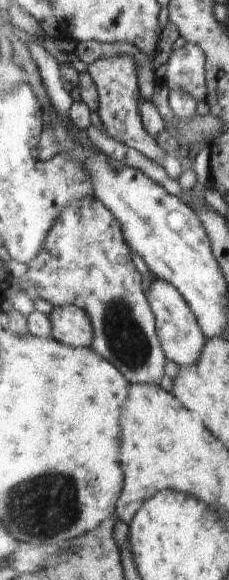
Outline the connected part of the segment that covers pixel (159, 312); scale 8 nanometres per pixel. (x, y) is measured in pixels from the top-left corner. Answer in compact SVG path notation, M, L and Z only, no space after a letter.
M154 277L146 297L155 317L157 337L167 360L185 367L197 363L199 355L203 353L203 345L205 345L207 339L204 337L195 315L191 312L181 293L164 279Z

